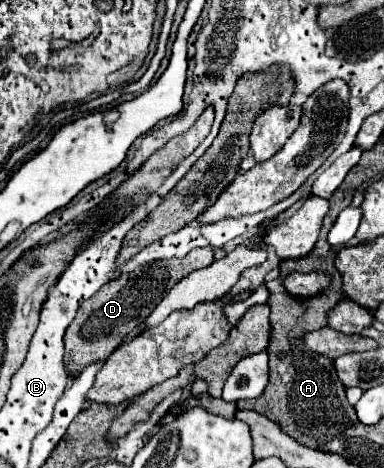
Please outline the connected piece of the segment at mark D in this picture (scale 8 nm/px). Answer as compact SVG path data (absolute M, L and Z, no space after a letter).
M212 246L196 248L188 252L182 260L180 258L170 258L170 260L160 260L160 262L150 262L144 264L144 268L138 268L134 272L122 272L122 276L106 282L98 294L94 294L90 300L82 302L82 308L78 308L78 316L72 320L70 328L66 330L64 344L66 344L66 370L76 376L84 366L92 362L104 362L130 332L142 324L142 320L160 304L160 300L170 292L174 284L178 284L182 278L186 278L190 272L206 268L214 262L212 256Z

